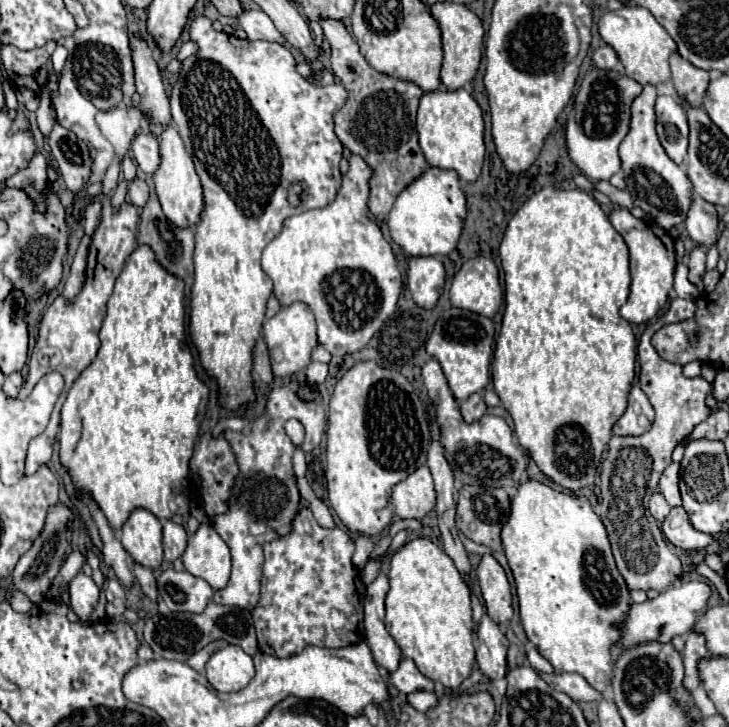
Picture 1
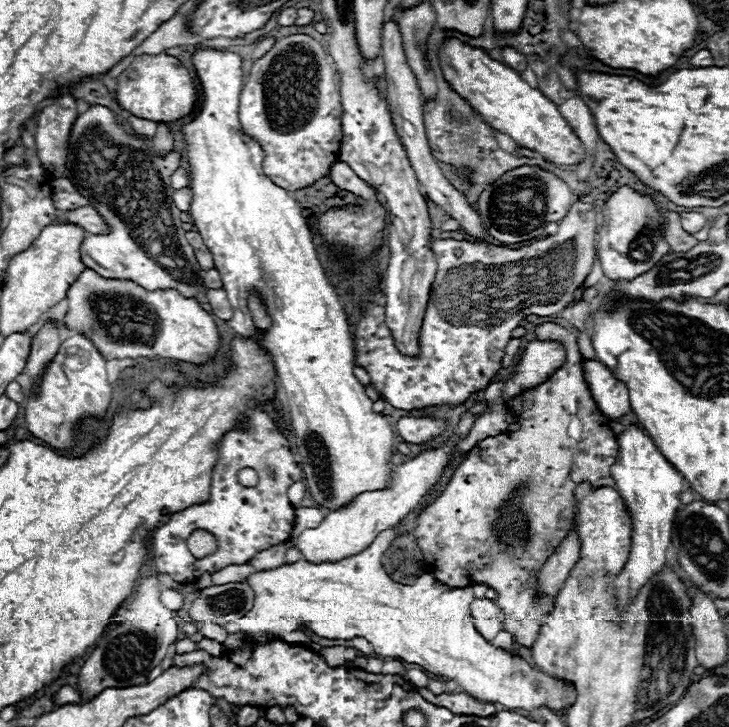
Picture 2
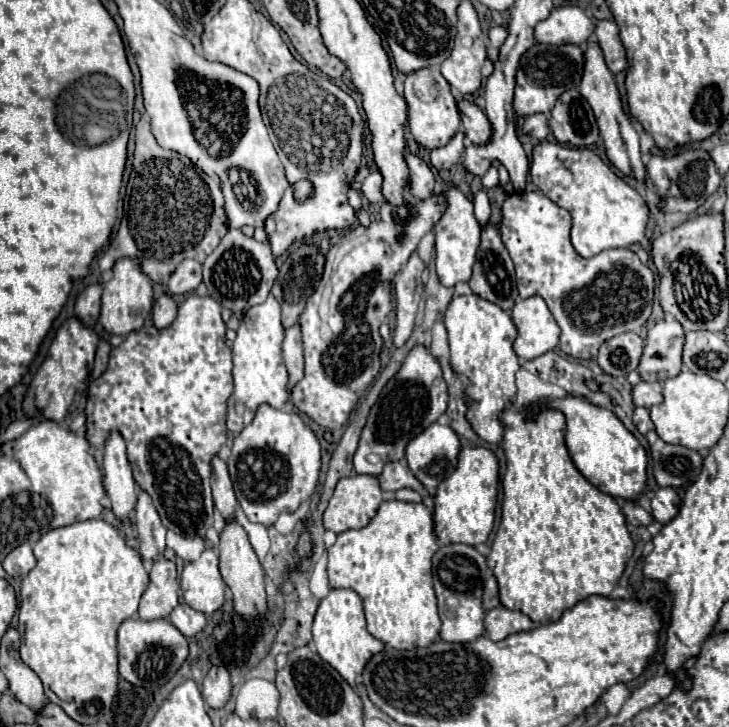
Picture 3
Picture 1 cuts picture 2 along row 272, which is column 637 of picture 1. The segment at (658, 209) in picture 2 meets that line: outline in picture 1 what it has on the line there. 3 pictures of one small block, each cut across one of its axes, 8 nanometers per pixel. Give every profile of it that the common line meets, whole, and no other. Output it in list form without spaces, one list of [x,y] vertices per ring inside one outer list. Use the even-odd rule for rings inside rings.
[[[684,580],[680,584],[674,584],[672,588],[660,592],[656,598],[646,600],[642,604],[632,604],[626,622],[622,624],[622,638],[620,644],[626,646],[636,646],[638,642],[670,642],[674,636],[686,634],[700,612],[706,610],[710,598],[710,586],[702,580]]]

